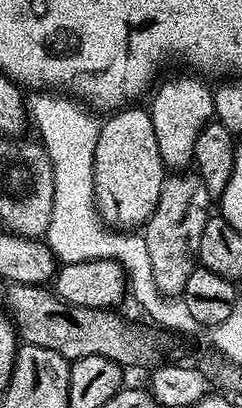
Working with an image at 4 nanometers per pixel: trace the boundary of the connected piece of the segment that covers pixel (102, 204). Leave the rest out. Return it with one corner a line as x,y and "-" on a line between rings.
125,107
117,109
111,114
112,117
107,122
101,124
100,134
98,135
98,143
94,149
94,195
96,196
96,212
100,215
100,220
105,225
117,231
136,231
139,230
150,219
150,215
154,215
154,207
158,207
158,195
162,195
162,187
166,176
166,166
162,155
158,155
158,139
154,136
154,123
152,122
152,114
147,108
132,109
136,107

